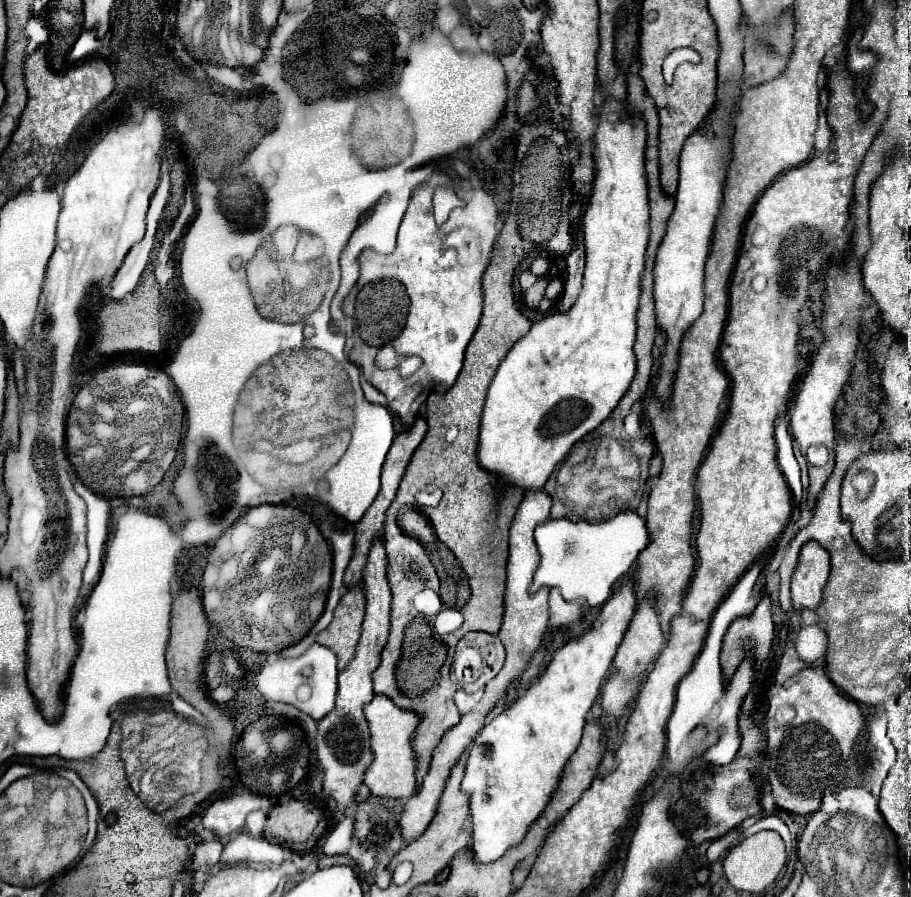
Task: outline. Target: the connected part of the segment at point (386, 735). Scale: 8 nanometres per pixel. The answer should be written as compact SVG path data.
M375 694L375 698L365 706L365 718L371 732L371 750L375 754L373 764L367 768L363 782L369 786L373 796L401 798L407 800L417 792L417 762L411 750L411 738L419 728L419 714L413 710L403 710L391 702L385 694Z

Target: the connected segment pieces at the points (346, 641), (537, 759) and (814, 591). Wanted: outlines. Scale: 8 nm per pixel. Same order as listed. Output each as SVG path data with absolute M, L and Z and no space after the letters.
M355 584L347 590L339 606L335 608L333 622L317 636L319 644L331 648L337 654L339 670L343 670L355 656L363 616L365 616L365 592L359 584Z
M631 574L607 600L595 626L579 640L565 642L547 664L539 680L529 686L511 706L493 716L471 742L467 774L461 790L471 794L469 810L477 822L487 824L487 838L475 838L479 862L493 862L519 840L529 824L543 812L557 788L561 770L581 742L587 712L591 710L601 680L607 678L617 646L635 612Z
M811 540L799 552L797 566L791 578L791 598L795 608L817 608L827 578L829 554Z

